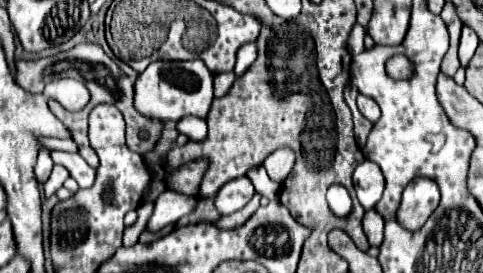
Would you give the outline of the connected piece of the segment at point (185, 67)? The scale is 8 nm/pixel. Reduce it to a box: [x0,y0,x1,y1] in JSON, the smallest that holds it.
[136,60,214,124]

